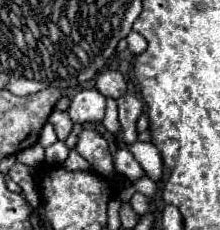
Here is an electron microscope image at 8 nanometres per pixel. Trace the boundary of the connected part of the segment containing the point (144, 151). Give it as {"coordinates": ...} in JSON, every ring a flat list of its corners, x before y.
{"coordinates":[[117,141,119,147,127,147,131,149,131,153,135,155,135,159,141,163,143,171,153,179,153,181,159,181,161,179,161,153,159,149,153,145,153,143,141,143,141,141,135,141,133,145,125,145,121,141]]}

